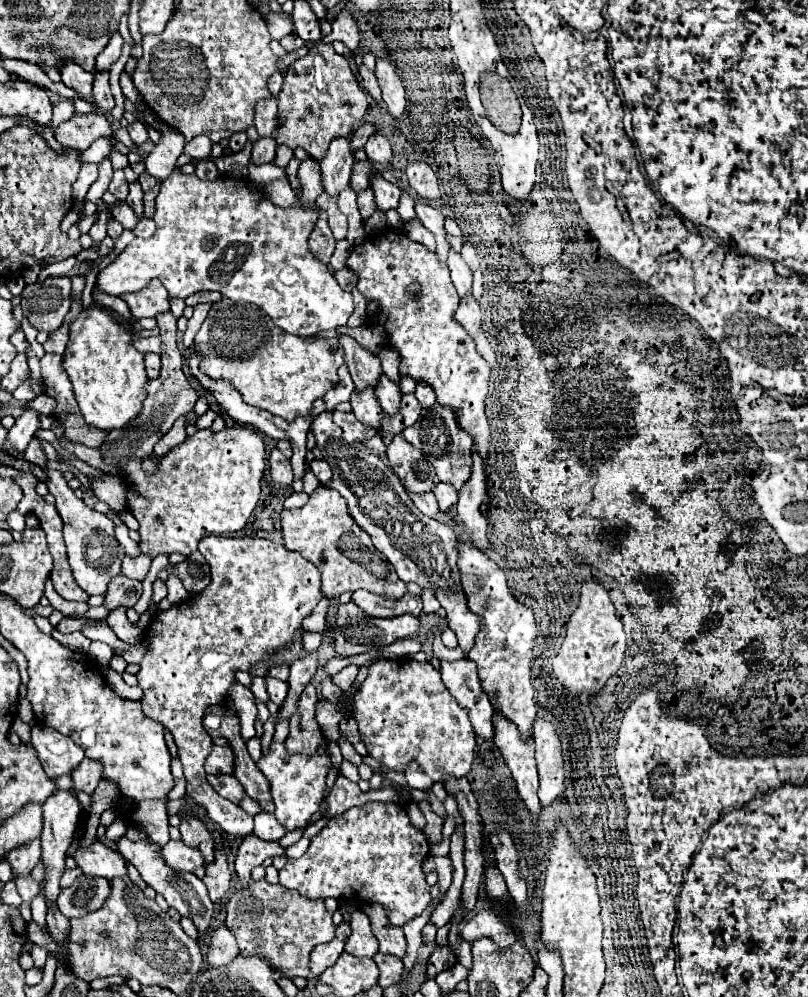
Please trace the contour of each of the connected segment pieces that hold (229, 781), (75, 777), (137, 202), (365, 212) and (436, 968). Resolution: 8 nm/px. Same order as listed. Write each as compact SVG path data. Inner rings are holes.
M209 774L207 780L209 780L209 784L215 788L215 792L219 796L223 796L223 798L227 798L231 802L241 802L243 796L245 796L243 786L237 782L237 778L233 774L217 774L217 776Z
M85 758L85 760L71 772L71 780L73 780L73 790L75 790L75 792L93 794L93 790L97 788L97 784L99 784L99 780L101 780L101 764L99 764L97 760Z
M139 180L129 184L129 196L125 202L135 210L137 216L141 216L141 212L143 212L143 188L141 188Z
M371 188L363 190L357 194L357 204L359 204L359 212L361 212L361 218L367 220L377 208L375 208L375 196L371 192Z
M449 946L437 948L437 950L431 954L429 962L427 962L427 972L425 972L425 976L427 976L427 978L435 978L439 972L451 968L455 962L457 962L457 956L451 952Z

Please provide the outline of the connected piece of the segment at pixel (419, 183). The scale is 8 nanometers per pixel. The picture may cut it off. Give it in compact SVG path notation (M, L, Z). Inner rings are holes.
M417 162L417 164L409 164L407 170L407 182L409 186L413 188L413 192L421 198L421 200L439 200L439 186L437 186L437 176L435 172L423 164L423 162Z

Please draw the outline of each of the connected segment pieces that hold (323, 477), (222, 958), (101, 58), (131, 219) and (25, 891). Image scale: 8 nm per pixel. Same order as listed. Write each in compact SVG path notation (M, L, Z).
M313 460L311 462L311 472L319 478L321 484L325 484L325 482L329 482L333 478L333 472L331 472L331 468L329 468L329 464L325 460L321 460L321 462Z
M221 926L211 936L211 946L209 946L209 952L207 952L209 966L215 966L215 968L227 966L235 954L239 954L235 936L227 930L227 926Z
M115 32L109 40L109 44L105 46L105 50L97 56L95 60L95 72L109 72L111 66L119 60L121 56L121 48L123 48L123 38L119 36L119 32Z
M127 204L115 206L115 208L111 210L111 216L113 216L123 228L129 228L129 230L133 230L133 228L137 226L137 222L141 220L141 218L137 218L137 216L133 214L133 210L131 210Z
M31 876L19 878L17 880L17 890L19 890L19 896L23 898L23 902L31 902L39 894L39 884L33 882Z

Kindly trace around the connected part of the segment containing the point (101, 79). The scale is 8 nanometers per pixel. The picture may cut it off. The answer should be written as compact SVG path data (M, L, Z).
M95 74L93 104L101 112L109 112L109 110L115 108L115 100L113 100L113 94L109 90L109 74Z

